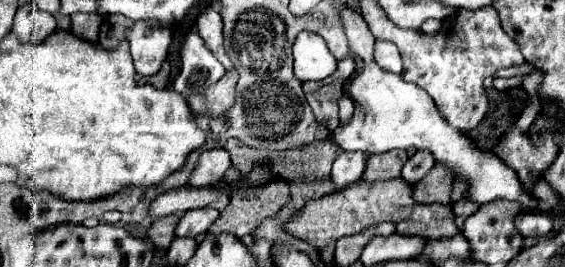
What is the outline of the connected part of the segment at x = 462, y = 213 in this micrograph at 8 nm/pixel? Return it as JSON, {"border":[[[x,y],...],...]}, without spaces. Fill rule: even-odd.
{"border":[[[462,198],[460,202],[456,202],[456,204],[452,206],[452,210],[454,210],[456,226],[462,230],[462,228],[464,228],[464,222],[466,222],[466,218],[468,218],[468,216],[472,216],[472,214],[478,210],[478,206],[476,206],[474,202],[468,202],[466,198]]]}

